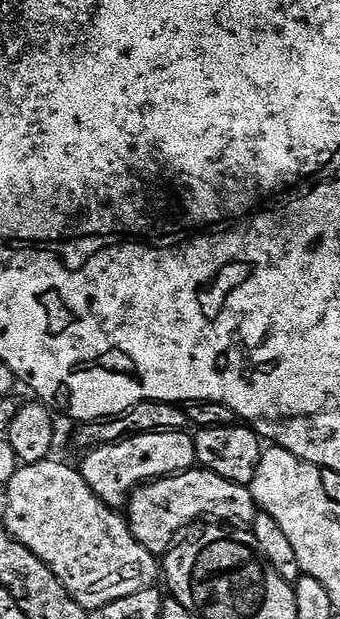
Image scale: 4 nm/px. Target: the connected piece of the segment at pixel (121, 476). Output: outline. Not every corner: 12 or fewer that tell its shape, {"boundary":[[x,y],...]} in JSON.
{"boundary":[[184,429],[92,447],[79,471],[121,508],[144,482],[194,469]]}

